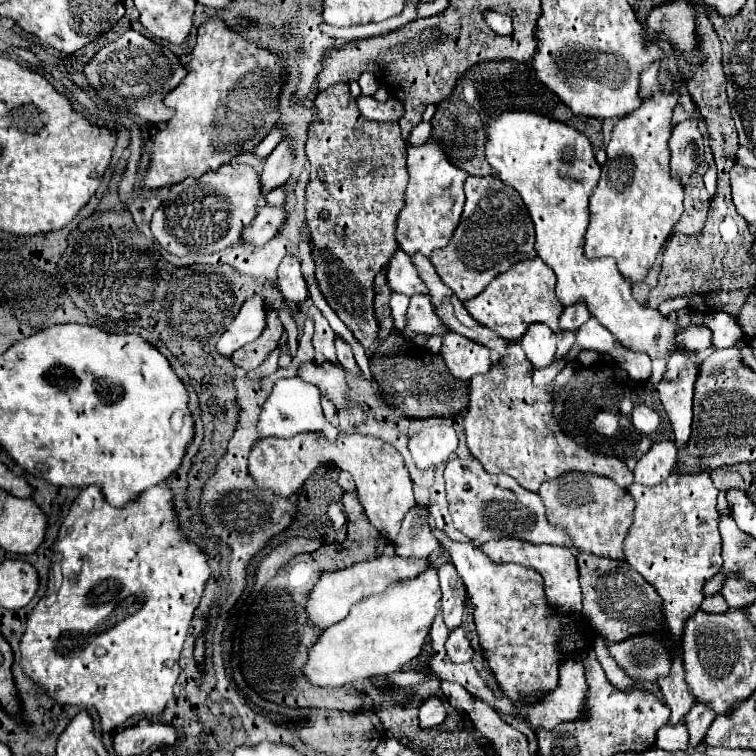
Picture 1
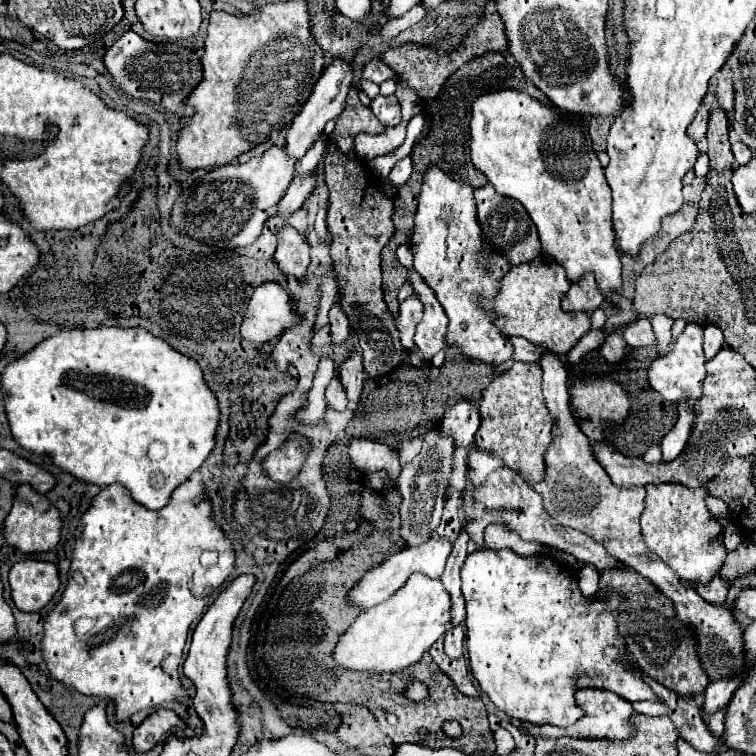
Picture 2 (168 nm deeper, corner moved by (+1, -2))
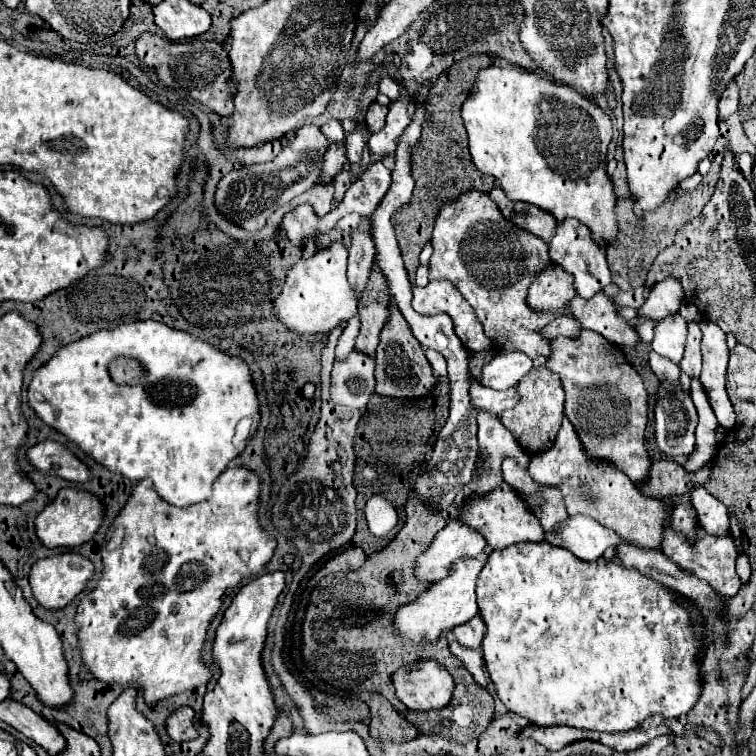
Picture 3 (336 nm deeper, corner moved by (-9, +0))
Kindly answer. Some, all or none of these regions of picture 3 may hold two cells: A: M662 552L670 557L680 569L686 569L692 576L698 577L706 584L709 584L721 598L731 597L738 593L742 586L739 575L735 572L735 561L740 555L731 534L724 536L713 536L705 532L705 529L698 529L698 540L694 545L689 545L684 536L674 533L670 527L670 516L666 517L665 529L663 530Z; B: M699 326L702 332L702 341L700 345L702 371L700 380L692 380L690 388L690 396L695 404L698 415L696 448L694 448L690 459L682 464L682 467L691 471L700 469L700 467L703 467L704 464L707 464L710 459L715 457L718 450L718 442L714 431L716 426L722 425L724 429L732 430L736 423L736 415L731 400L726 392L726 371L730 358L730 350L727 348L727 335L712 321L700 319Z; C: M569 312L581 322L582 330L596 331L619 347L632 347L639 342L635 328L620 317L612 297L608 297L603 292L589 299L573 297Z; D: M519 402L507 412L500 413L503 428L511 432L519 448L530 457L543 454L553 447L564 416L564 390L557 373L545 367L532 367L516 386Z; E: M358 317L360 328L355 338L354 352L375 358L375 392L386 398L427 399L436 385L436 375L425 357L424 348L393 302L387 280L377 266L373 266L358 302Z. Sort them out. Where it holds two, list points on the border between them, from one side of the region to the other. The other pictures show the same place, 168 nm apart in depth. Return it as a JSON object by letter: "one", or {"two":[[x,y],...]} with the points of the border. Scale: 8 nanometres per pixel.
{"A":"one","B":{"two":[[699,381],[709,403],[719,424]]},"C":"one","D":"one","E":{"two":[[392,301],[386,306],[387,317],[378,332],[375,356]]}}

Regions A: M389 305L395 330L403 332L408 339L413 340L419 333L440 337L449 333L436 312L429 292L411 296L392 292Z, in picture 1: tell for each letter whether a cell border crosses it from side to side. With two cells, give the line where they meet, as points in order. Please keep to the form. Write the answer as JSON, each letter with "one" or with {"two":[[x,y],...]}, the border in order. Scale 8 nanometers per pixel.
{"A":{"two":[[409,296],[406,309],[406,325],[402,329],[403,331]]}}

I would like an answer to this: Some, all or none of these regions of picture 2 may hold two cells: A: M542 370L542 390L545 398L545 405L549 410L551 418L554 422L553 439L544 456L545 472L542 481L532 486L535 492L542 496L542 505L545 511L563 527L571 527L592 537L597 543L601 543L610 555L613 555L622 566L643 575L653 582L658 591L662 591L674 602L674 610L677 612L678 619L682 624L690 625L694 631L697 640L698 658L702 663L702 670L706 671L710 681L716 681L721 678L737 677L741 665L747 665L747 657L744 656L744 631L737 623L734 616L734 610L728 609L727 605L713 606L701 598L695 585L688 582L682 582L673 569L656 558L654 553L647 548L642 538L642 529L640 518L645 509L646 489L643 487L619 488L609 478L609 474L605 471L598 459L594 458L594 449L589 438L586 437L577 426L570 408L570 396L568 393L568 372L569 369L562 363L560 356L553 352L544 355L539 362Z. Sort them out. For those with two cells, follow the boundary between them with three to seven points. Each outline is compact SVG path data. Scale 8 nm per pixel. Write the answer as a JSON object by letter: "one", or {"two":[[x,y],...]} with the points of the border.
{"A":"one"}

